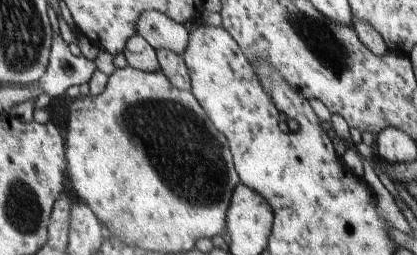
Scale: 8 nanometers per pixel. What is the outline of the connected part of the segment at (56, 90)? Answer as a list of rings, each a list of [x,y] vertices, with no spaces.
[[[61,33],[54,35],[49,70],[40,78],[40,85],[48,95],[62,97],[72,85],[90,83],[96,63],[83,56],[76,56]]]

